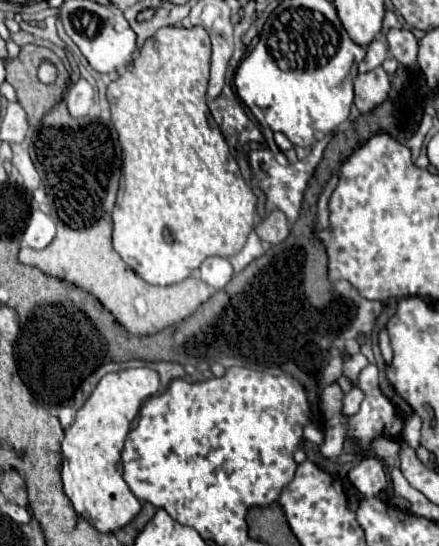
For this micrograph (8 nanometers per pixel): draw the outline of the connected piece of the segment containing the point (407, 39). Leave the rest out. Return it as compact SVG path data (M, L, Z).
M390 30L388 32L388 46L390 54L404 64L406 68L416 66L416 56L418 56L418 40L410 30Z

